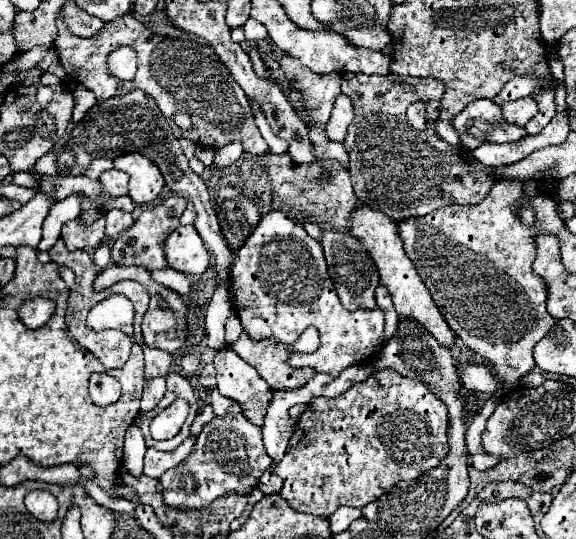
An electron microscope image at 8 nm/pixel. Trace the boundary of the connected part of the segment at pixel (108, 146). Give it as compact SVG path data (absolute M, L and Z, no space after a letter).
M132 90L130 94L126 96L118 96L118 98L110 98L102 104L96 104L86 116L84 120L72 128L70 132L70 138L68 142L72 144L72 150L76 154L76 164L74 168L70 170L70 174L78 176L78 174L84 174L84 170L88 168L88 164L94 160L94 158L118 158L122 154L128 154L128 152L138 152L150 160L154 160L154 164L160 168L164 180L166 180L166 186L174 192L182 192L194 206L196 214L200 216L202 220L202 228L196 228L198 234L202 236L206 248L212 252L214 256L214 262L216 262L216 284L226 284L228 282L228 272L230 272L230 266L234 262L234 254L230 252L230 248L226 246L224 238L222 238L222 232L220 232L220 226L218 226L218 218L216 218L216 212L210 204L210 194L208 194L208 188L206 184L202 182L200 176L196 176L190 166L188 166L188 158L184 156L178 140L174 138L166 118L160 114L160 108L156 106L154 98L144 94L142 90Z

